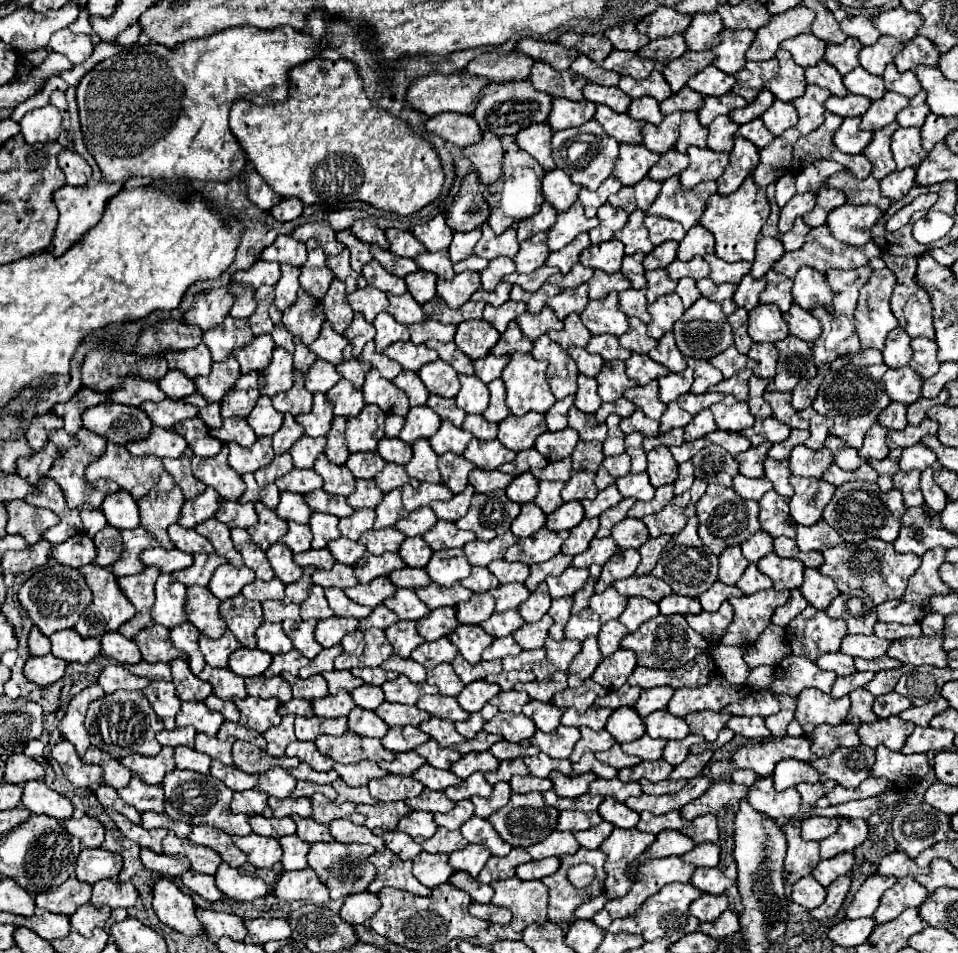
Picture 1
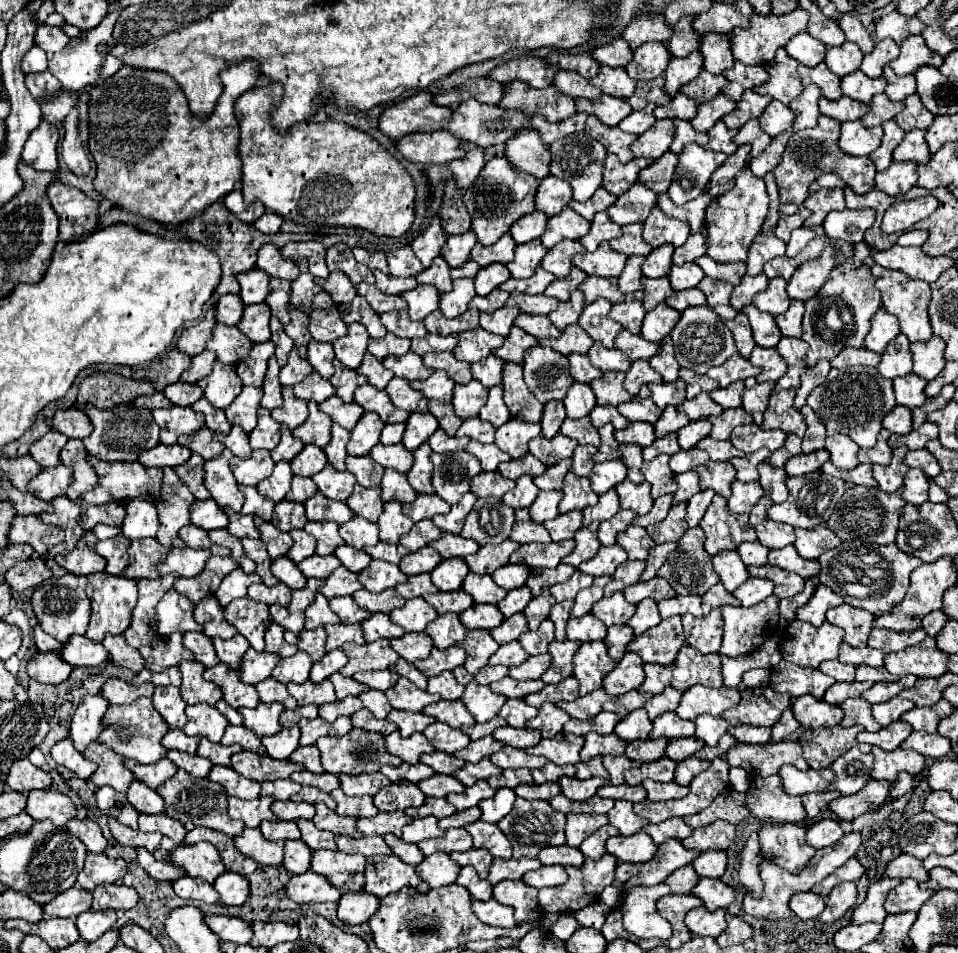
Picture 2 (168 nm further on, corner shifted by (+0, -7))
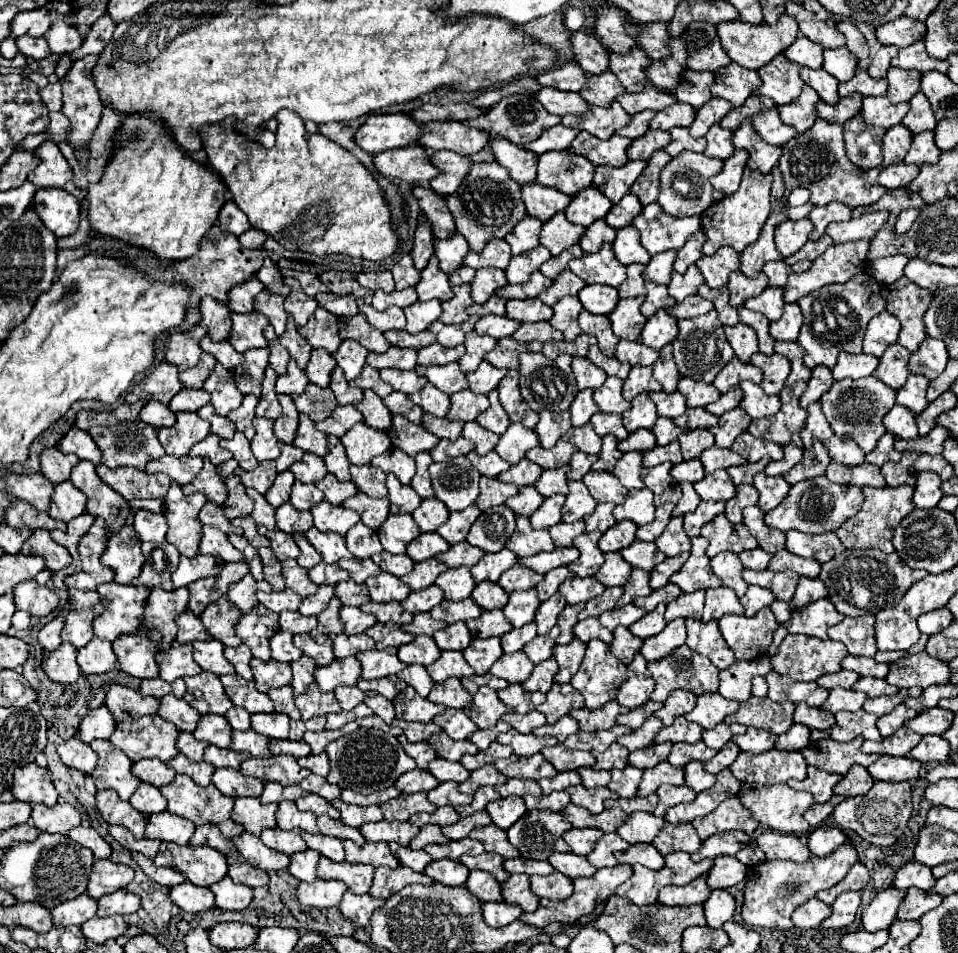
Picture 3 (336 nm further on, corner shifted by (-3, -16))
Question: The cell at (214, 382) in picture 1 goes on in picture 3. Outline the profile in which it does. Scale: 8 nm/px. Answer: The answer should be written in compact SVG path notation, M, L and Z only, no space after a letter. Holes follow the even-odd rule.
M219 362L215 364L211 376L205 380L203 390L211 394L211 404L215 406L215 412L219 416L227 416L231 410L239 408L243 394L237 390L233 374L223 368Z

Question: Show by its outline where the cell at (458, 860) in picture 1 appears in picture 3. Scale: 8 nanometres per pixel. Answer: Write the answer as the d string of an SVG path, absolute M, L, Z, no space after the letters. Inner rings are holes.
M483 852L479 856L461 856L459 858L461 864L465 864L469 870L483 870L483 872L489 872L499 884L503 884L509 876L507 872L503 872L503 858L497 856L497 854L489 854L489 852Z

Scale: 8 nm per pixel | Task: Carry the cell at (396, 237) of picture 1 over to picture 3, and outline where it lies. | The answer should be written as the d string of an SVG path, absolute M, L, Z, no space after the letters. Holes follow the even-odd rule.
M405 254L391 268L391 274L395 278L395 290L403 290L403 288L409 288L409 286L417 286L419 278L421 278L421 272L413 266L413 260L411 260L409 254Z

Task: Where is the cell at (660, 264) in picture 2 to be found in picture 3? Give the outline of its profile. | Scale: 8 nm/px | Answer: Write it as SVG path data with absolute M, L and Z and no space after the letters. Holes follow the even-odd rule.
M661 252L651 256L651 262L645 266L645 280L653 284L669 284L671 272L673 272L673 262L675 262L677 252Z

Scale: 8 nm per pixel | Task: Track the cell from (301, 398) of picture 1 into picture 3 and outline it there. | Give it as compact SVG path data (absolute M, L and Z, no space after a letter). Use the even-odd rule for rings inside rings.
M279 394L277 396L281 406L283 406L283 412L281 416L275 420L275 436L281 440L281 442L293 442L295 434L297 434L297 428L299 428L299 412L291 400L291 396L287 394Z

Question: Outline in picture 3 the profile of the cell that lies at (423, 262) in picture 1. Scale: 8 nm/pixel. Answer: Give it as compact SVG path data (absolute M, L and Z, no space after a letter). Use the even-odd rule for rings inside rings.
M435 256L429 260L427 268L421 272L421 280L415 286L419 300L451 300L453 290L449 286L449 278L447 274L439 268L439 260L435 260Z

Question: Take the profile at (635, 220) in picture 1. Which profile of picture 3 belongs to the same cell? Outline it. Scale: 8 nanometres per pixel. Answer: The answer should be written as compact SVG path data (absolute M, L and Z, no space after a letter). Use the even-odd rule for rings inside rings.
M627 226L627 228L621 228L617 232L617 238L613 242L613 252L615 252L615 258L623 266L629 266L633 262L647 264L649 258L651 258L649 252L645 248L641 248L639 232L635 230L635 226Z

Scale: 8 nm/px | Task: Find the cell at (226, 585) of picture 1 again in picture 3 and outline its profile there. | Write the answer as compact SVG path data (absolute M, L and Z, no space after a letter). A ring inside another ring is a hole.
M247 574L245 578L241 578L239 582L235 582L235 584L229 586L227 598L229 598L229 602L231 602L235 608L239 608L239 610L245 614L245 612L251 612L251 608L257 606L257 596L255 596L255 592L257 592L259 588L261 588L263 592L271 592L271 586L269 586L265 580L255 582L255 580L251 578L251 574Z

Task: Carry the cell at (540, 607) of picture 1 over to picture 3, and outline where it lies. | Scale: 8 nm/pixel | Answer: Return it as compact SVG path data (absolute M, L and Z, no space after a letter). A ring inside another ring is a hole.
M553 594L549 600L541 602L537 614L535 614L535 624L537 624L537 634L545 636L557 622L557 616L565 608L565 602L559 594Z

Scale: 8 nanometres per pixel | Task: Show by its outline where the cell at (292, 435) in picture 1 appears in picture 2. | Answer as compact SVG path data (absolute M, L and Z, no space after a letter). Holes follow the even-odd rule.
M282 427L280 429L282 431L282 439L280 439L280 443L276 445L276 449L272 451L272 459L278 463L278 461L290 461L290 459L294 459L300 451L302 451L302 447L304 447L304 443L300 443L300 439L294 439L292 437L292 433L290 433L290 429L288 427Z

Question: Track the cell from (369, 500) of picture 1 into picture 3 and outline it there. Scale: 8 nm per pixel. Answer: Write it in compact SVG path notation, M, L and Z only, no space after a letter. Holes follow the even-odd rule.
M357 492L355 496L347 498L343 502L343 506L349 510L355 510L361 516L361 522L373 530L377 530L389 514L389 500L387 498L375 500L375 498L365 496L363 492Z

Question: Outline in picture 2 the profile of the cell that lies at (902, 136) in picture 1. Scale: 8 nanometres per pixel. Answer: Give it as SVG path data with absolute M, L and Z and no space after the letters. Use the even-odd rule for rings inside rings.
M914 129L908 131L904 141L896 147L894 151L894 159L896 161L914 161L914 163L928 163L930 159L930 151L924 139L926 131L924 129Z

